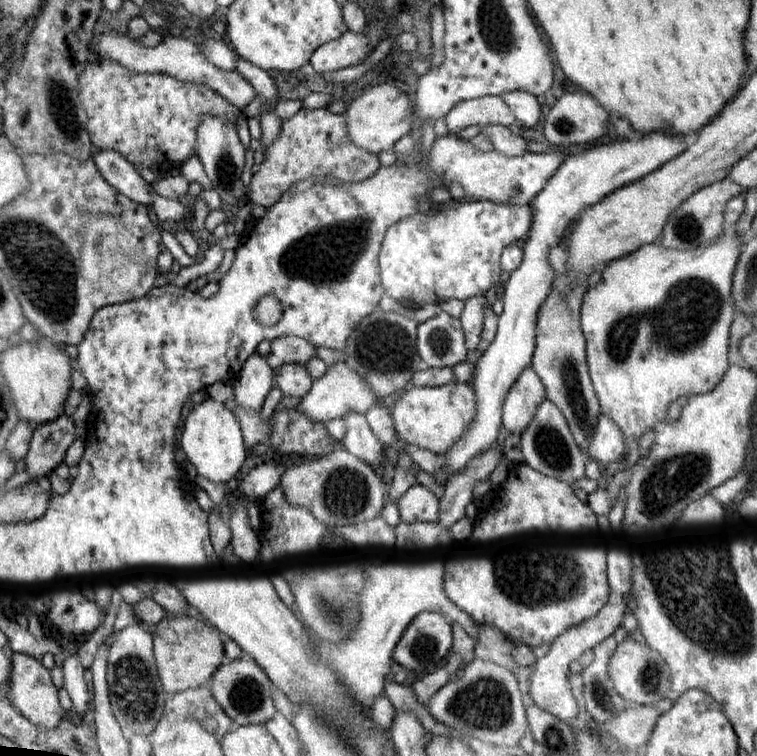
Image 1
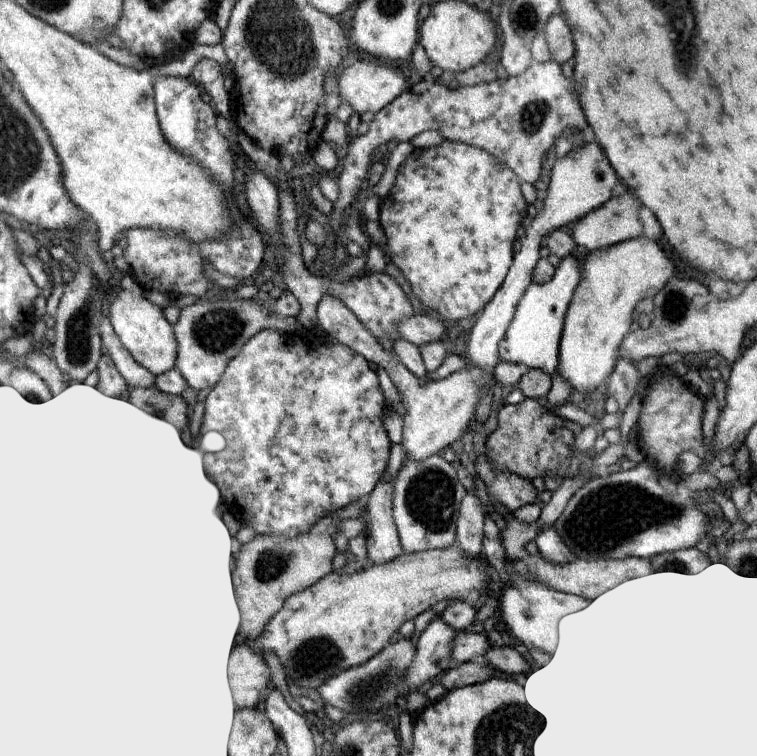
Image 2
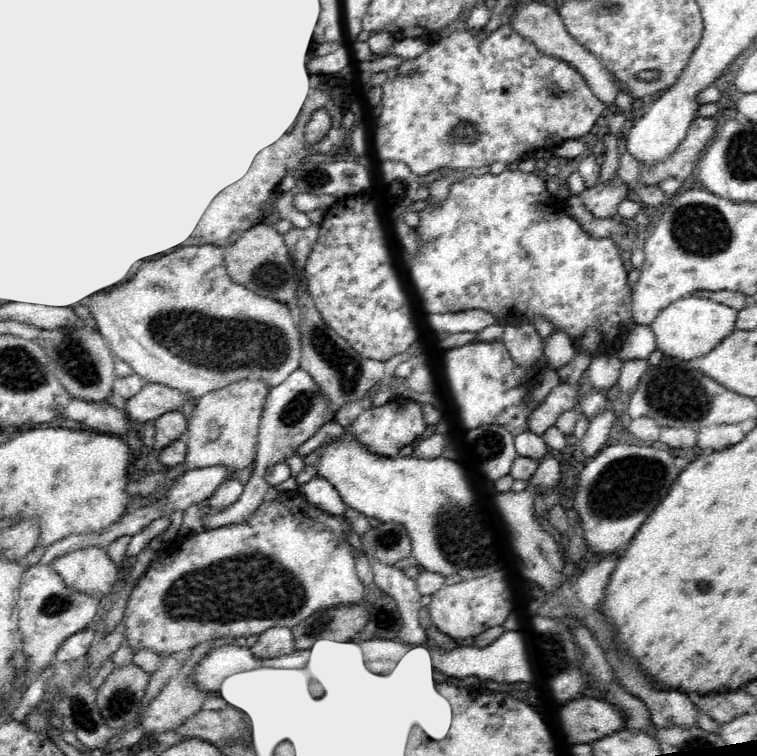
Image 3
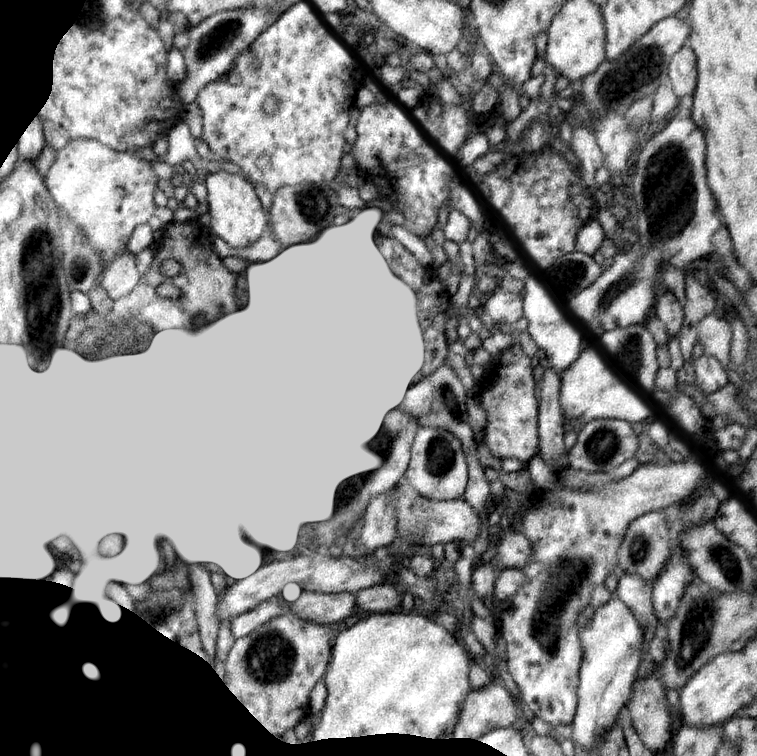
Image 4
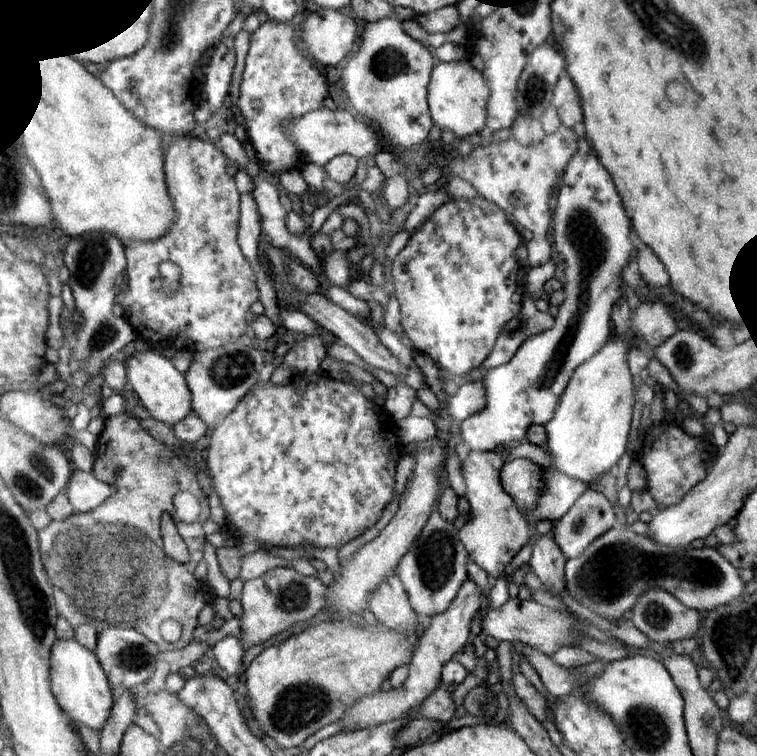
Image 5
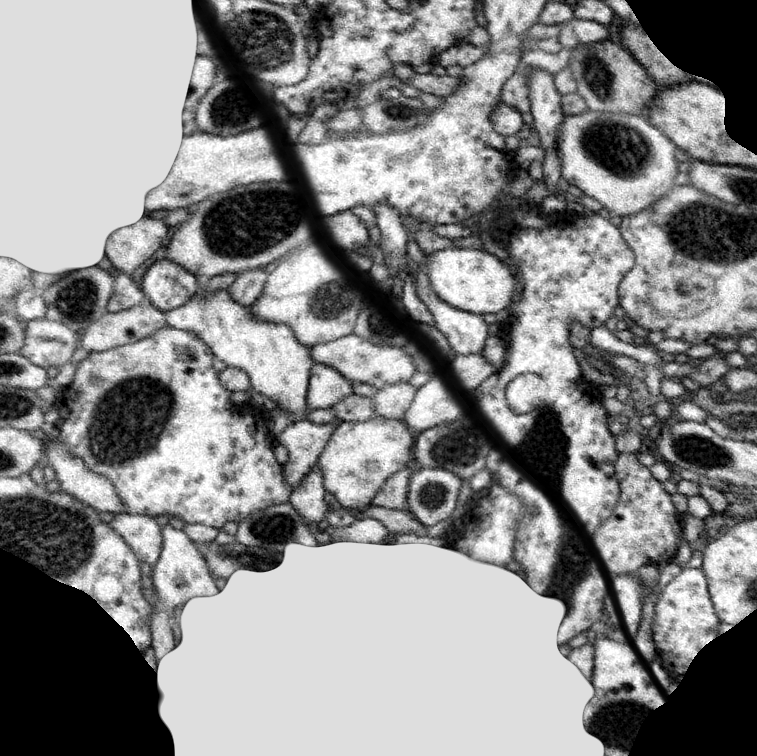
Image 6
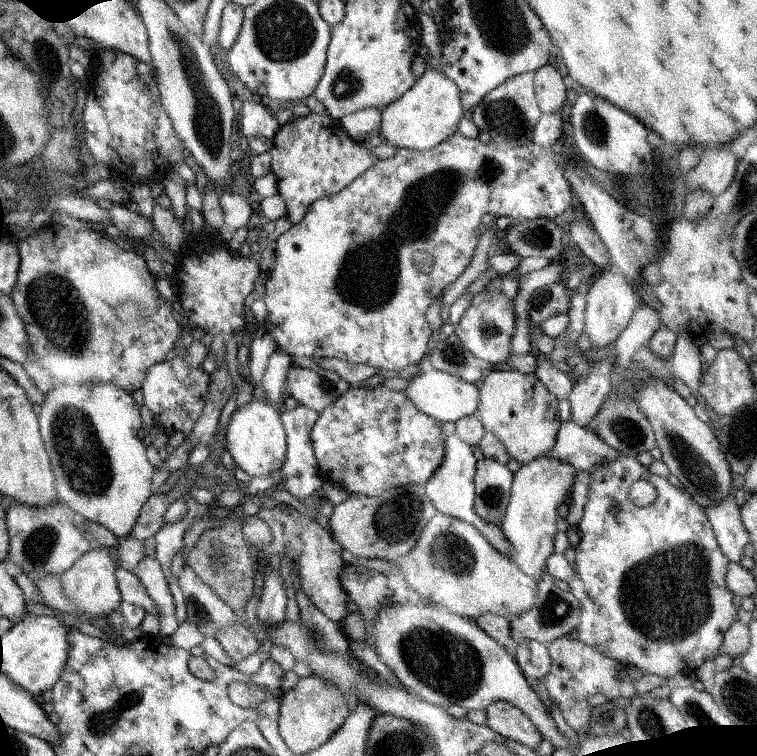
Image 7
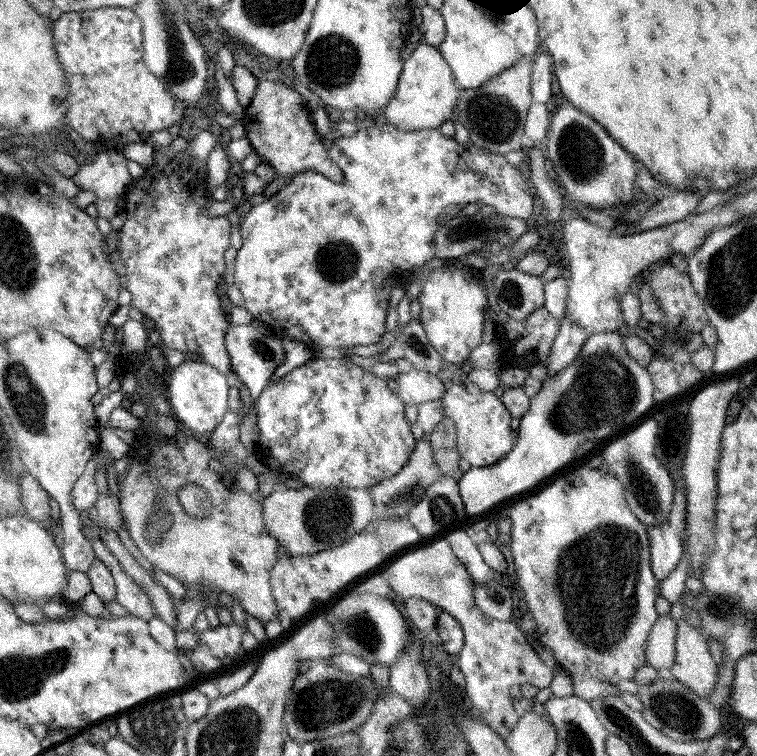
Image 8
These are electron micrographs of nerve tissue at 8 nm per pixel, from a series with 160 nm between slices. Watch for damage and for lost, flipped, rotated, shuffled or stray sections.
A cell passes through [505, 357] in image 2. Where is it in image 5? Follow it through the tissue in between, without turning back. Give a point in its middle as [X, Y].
[590, 228]

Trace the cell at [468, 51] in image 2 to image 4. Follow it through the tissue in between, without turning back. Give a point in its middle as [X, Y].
[576, 46]

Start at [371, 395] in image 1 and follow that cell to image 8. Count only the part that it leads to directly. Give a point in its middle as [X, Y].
[415, 387]

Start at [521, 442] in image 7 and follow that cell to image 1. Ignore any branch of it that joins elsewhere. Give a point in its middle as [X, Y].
[430, 418]

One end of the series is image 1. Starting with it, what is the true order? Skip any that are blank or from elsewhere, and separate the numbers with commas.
1, 6, 7, 8, 3, 4, 5, 2

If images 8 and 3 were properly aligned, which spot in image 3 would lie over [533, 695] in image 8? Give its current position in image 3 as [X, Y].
[118, 541]

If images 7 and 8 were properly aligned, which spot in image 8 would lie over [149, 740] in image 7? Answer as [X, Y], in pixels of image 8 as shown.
[72, 701]

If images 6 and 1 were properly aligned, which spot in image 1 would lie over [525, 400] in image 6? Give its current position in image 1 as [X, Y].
[266, 306]

